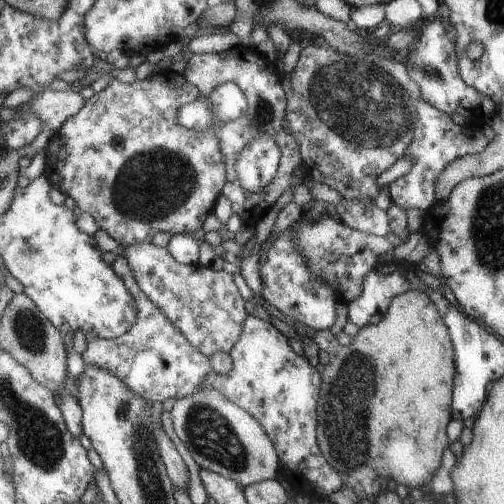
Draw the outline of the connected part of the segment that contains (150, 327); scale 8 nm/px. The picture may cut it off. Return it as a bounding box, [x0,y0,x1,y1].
[81,256,212,403]

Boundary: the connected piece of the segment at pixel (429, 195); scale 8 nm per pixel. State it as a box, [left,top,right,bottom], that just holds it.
[388,98,489,212]

